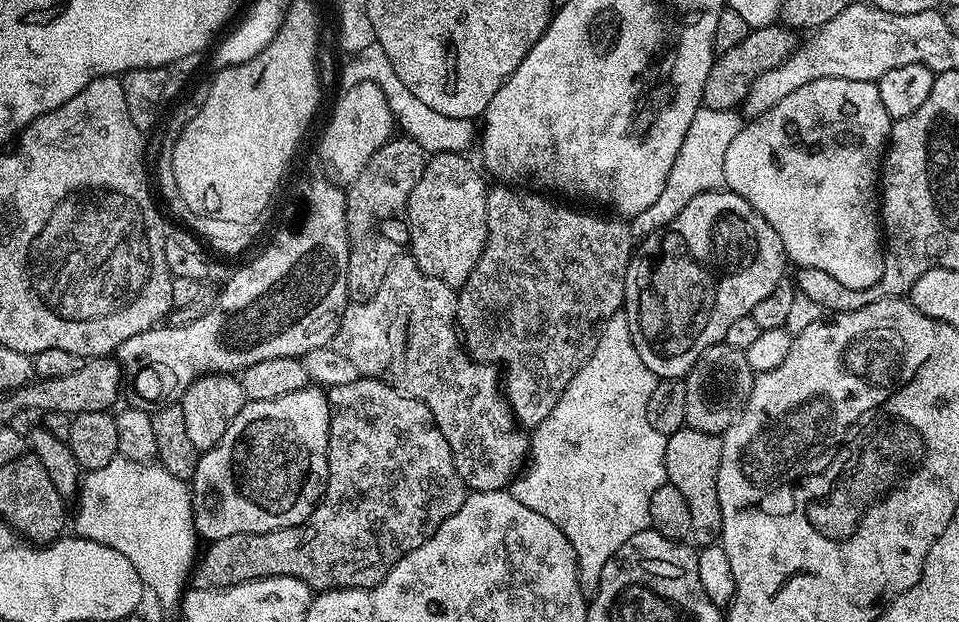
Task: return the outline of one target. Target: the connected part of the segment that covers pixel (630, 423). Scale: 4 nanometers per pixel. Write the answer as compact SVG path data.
M623 310L614 313L600 330L600 337L594 346L594 354L590 354L590 358L580 367L578 374L574 374L574 378L570 378L570 386L566 386L566 390L562 390L562 398L558 398L554 410L550 410L550 414L546 414L543 422L531 433L530 459L523 471L513 479L510 485L512 496L518 498L518 502L522 502L522 506L530 506L530 510L535 510L537 514L542 514L542 518L548 518L550 522L554 522L554 526L558 526L562 530L562 534L566 536L570 546L574 546L580 589L585 598L595 596L602 578L602 570L606 570L606 562L610 562L612 555L622 546L626 546L626 542L630 542L630 538L634 538L634 534L649 531L650 494L654 494L654 490L658 490L658 486L662 486L668 479L664 465L666 438L658 430L654 430L646 418L646 406L650 402L650 394L654 394L657 379L657 376L650 370L650 366L646 366L646 362L642 362L642 358L634 346L634 338L630 334L630 326L628 325L628 315Z

